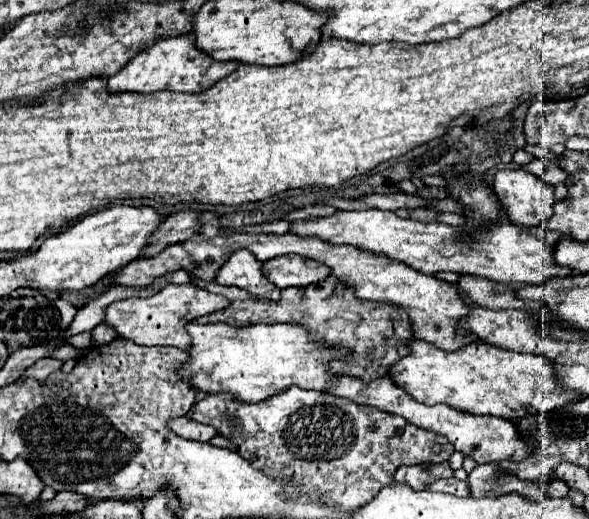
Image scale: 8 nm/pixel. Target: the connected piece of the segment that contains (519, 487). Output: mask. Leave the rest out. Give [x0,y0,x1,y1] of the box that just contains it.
[467,463,547,501]

